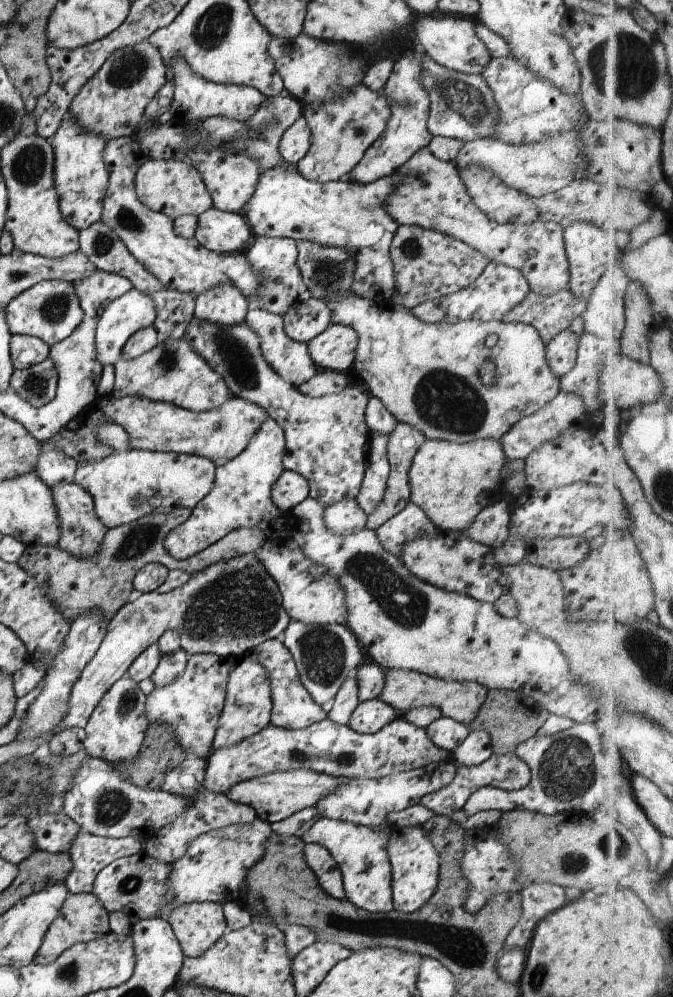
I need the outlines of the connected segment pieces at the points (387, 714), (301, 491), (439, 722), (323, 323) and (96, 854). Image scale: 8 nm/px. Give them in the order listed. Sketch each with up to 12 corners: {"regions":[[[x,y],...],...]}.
{"regions":[[[383,700],[360,701],[348,726],[374,734],[396,718]],[[284,470],[271,499],[289,513],[307,499],[303,476]],[[440,717],[425,728],[438,748],[451,753],[469,726]],[[302,289],[283,316],[290,338],[308,344],[331,323],[326,302]],[[80,830],[69,850],[70,893],[92,893],[96,875],[144,850],[139,833],[99,837]]]}

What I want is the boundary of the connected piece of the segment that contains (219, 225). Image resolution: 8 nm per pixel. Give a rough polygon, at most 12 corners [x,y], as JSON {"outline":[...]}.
{"outline":[[212,207],[195,239],[220,254],[244,252],[252,236],[243,213]]}

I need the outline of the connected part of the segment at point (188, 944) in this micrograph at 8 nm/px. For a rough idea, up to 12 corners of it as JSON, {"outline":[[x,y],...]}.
{"outline":[[220,902],[177,906],[166,920],[185,957],[227,932]]}

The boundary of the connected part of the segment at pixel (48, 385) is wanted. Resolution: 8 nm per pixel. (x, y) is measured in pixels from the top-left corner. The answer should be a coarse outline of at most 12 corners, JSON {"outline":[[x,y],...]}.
{"outline":[[48,356],[15,369],[10,388],[38,408],[57,395],[58,373]]}

